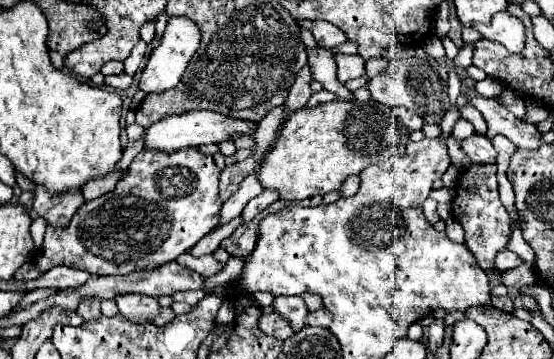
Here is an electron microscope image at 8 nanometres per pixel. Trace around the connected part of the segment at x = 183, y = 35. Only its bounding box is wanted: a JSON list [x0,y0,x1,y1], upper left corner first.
[139,16,201,94]

